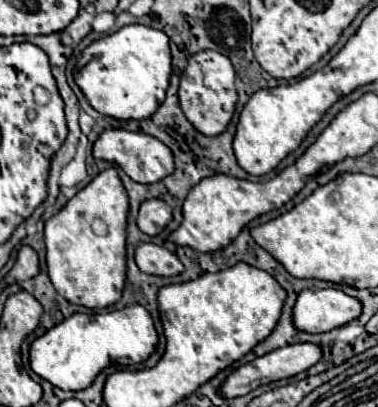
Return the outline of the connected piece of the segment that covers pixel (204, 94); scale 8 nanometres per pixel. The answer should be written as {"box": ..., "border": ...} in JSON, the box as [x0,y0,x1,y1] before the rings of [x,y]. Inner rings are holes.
{"box":[180,49,236,135],"border":[[[204,49],[192,57],[188,57],[188,65],[180,77],[180,107],[186,119],[204,135],[220,135],[232,119],[234,105],[236,105],[236,87],[234,87],[234,65],[222,53],[212,49]]]}

